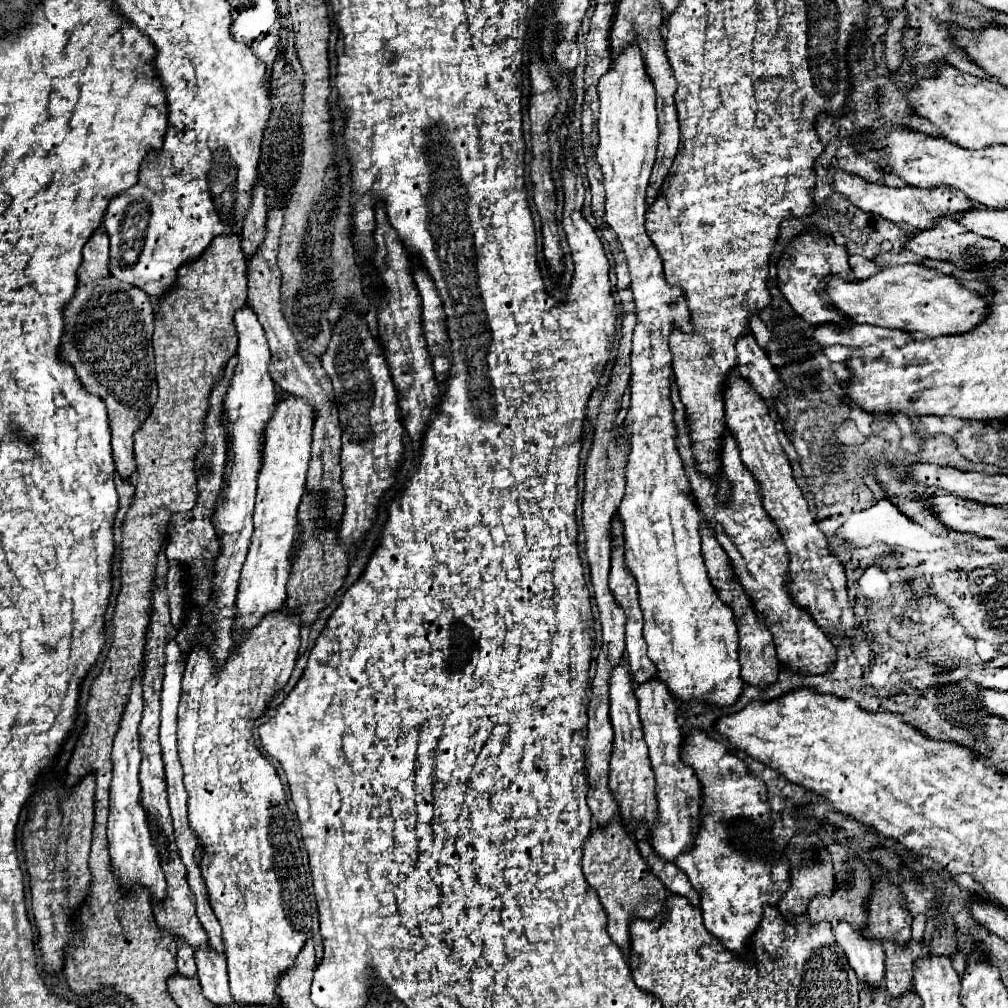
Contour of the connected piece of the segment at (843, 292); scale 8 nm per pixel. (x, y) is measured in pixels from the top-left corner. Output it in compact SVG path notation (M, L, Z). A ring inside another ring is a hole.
M920 264L888 266L876 276L856 282L846 282L838 276L832 276L828 282L828 296L836 308L852 318L852 322L898 328L904 332L922 332L928 338L970 332L988 316L986 298L968 290L954 276L946 276Z

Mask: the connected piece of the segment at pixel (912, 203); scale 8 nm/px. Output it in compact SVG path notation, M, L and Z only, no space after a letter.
M836 170L834 190L848 196L852 200L852 204L856 204L858 208L862 208L866 212L874 212L890 222L906 222L918 230L932 228L932 224L936 224L936 218L944 218L944 216L968 212L968 208L976 208L976 204L968 196L964 196L964 192L960 192L956 188L948 188L948 186L930 188L930 190L928 188L912 188L912 186L890 188L890 186L880 186L880 184L868 184L860 176L852 176L844 170Z

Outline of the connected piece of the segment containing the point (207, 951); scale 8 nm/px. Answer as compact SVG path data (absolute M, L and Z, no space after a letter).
M212 946L200 948L196 950L196 966L204 996L214 1004L232 1004L224 954L216 952Z

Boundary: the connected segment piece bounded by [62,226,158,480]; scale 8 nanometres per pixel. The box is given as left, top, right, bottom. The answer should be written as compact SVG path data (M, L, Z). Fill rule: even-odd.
M100 226L82 250L82 264L76 272L76 294L64 308L66 330L62 336L62 360L72 364L80 384L84 384L88 392L104 400L112 432L116 472L122 480L130 480L136 472L134 434L158 400L152 354L154 306L140 288L120 282L108 272L108 246L108 234L104 226Z

